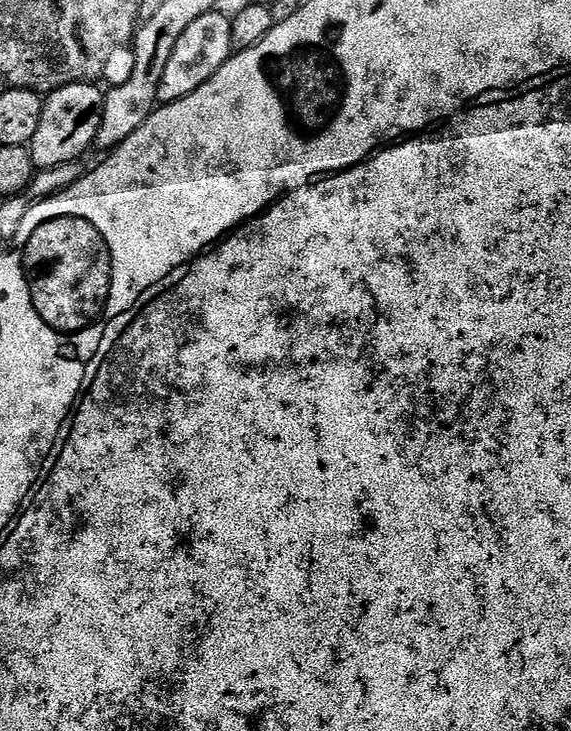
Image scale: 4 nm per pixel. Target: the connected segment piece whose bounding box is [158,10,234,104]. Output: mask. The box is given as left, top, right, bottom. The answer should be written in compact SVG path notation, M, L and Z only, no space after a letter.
M207 12L202 14L202 18L194 18L194 22L186 26L182 38L174 42L174 54L170 54L170 62L166 62L166 70L158 86L160 104L173 104L186 98L186 94L194 94L198 86L210 82L210 78L214 78L214 74L218 74L218 70L222 70L224 63L232 57L232 21L222 12Z

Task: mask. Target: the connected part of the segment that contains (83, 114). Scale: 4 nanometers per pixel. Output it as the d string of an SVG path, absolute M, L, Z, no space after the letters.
M95 83L71 84L57 92L47 93L42 122L38 122L38 131L30 145L32 161L37 169L53 168L63 164L75 164L80 155L96 143L96 135L102 126L105 93L96 89Z

